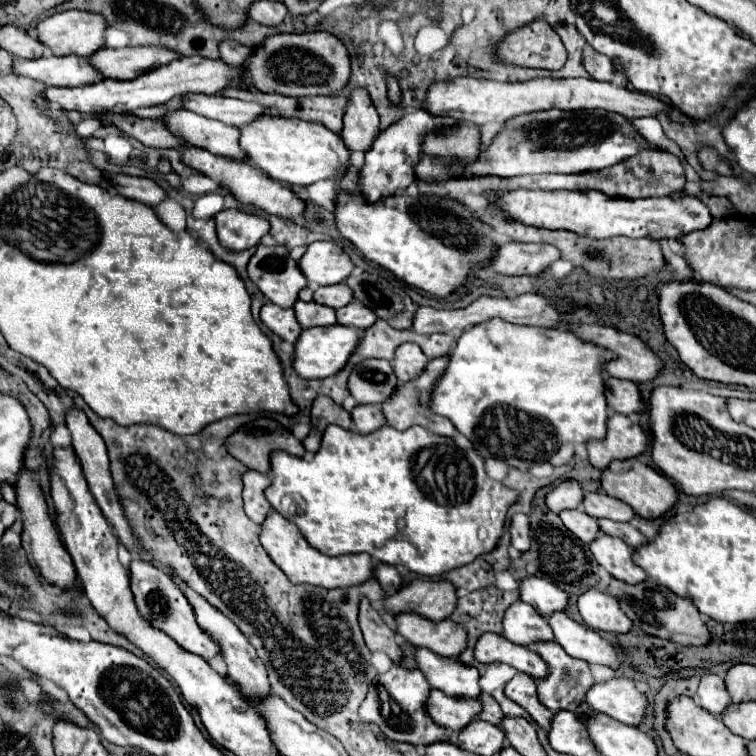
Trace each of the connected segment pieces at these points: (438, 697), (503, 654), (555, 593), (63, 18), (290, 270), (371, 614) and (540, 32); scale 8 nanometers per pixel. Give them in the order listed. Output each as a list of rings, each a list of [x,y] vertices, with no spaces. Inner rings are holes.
[[[431,690],[427,710],[429,710],[429,716],[433,718],[435,724],[457,734],[471,720],[475,720],[479,716],[481,708],[483,706],[479,700],[457,700],[457,698],[445,696],[439,690]]]
[[[501,634],[481,636],[481,640],[475,646],[475,658],[483,664],[491,664],[491,662],[509,664],[519,672],[533,676],[535,680],[549,676],[549,666],[537,652],[533,652],[531,648],[513,644]]]
[[[529,576],[521,582],[521,600],[531,604],[541,616],[551,616],[553,612],[565,612],[569,606],[569,594],[549,580]]]
[[[83,10],[53,14],[37,26],[41,42],[57,56],[93,56],[105,46],[105,30],[107,22],[101,14]]]
[[[259,244],[255,256],[249,260],[247,274],[255,286],[281,308],[293,308],[299,292],[309,284],[285,246]]]
[[[363,598],[361,606],[359,606],[359,624],[361,624],[363,636],[365,636],[365,644],[371,652],[381,650],[395,664],[399,664],[403,660],[403,652],[395,642],[395,632],[383,622],[379,612],[375,608],[371,608],[367,598]]]
[[[543,18],[509,32],[497,42],[495,56],[503,64],[543,70],[559,70],[567,60],[561,38]]]

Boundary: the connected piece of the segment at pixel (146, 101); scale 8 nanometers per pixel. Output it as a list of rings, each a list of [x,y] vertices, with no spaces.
[[[187,56],[179,58],[173,64],[161,66],[157,70],[149,70],[133,80],[103,80],[99,84],[87,84],[77,88],[47,88],[45,96],[49,102],[59,104],[65,110],[77,110],[81,114],[101,114],[101,112],[133,112],[137,108],[159,106],[171,100],[173,96],[201,92],[201,94],[217,94],[225,86],[239,86],[241,68],[231,68],[223,60],[203,60],[201,56]]]

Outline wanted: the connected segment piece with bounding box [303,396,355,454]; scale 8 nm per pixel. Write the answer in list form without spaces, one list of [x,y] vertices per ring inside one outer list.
[[[317,396],[313,400],[313,410],[311,410],[311,432],[303,442],[307,452],[313,454],[313,452],[319,450],[321,436],[323,436],[323,432],[329,424],[337,424],[341,428],[355,430],[351,414],[343,406],[335,404],[329,396]]]

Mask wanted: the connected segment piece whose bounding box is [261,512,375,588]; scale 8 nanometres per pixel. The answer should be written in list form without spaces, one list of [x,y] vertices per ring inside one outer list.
[[[271,512],[271,516],[267,516],[265,524],[261,526],[261,544],[269,552],[271,560],[283,568],[289,580],[293,580],[293,584],[313,584],[313,586],[323,586],[323,588],[349,588],[349,586],[359,586],[371,580],[375,572],[375,562],[371,556],[357,554],[357,556],[331,558],[311,548],[311,544],[303,538],[303,534],[279,512]]]

